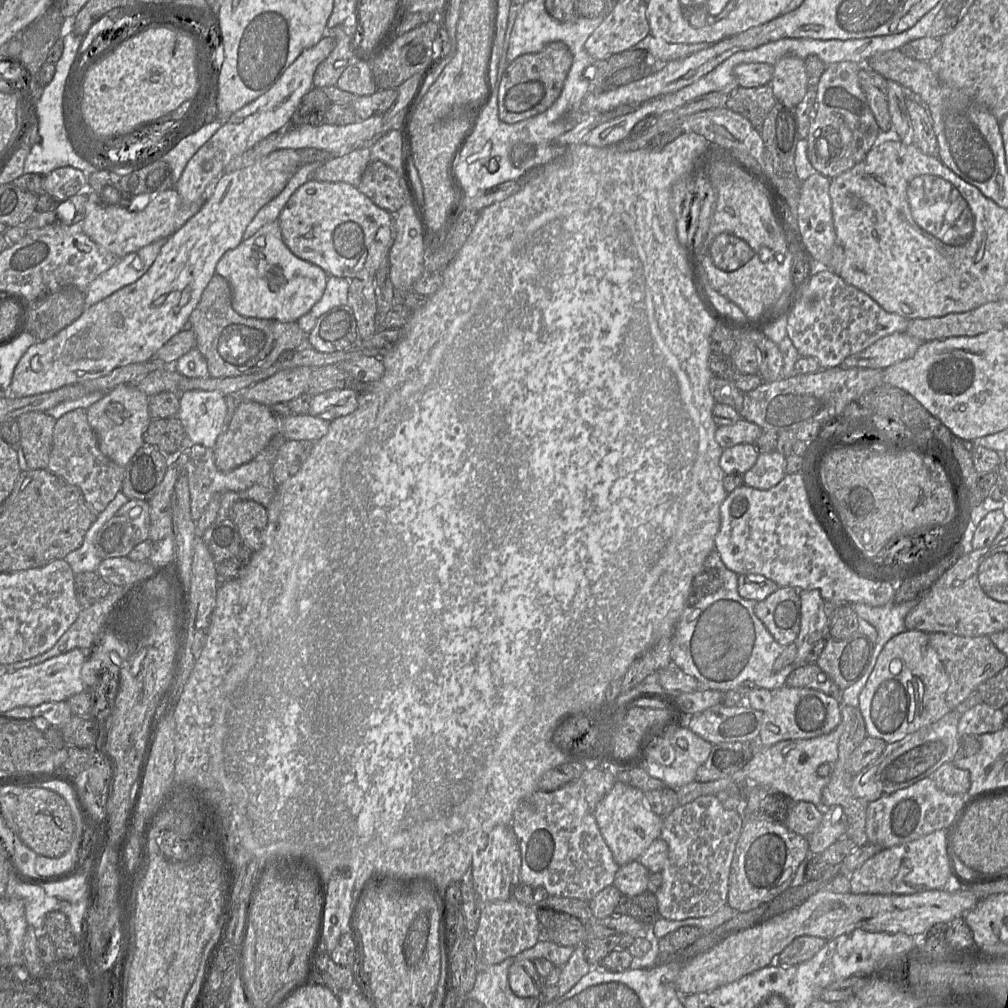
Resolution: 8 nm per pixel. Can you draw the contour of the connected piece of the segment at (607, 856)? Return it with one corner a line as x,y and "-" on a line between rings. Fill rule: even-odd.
585,761
583,772
568,784
554,790
537,790
524,798
513,814
511,828
521,853
520,881
533,888
544,888
549,895
575,898
589,902
601,890
613,885
619,868
604,841
595,820
597,804
611,791
615,783
614,767
601,768
600,761

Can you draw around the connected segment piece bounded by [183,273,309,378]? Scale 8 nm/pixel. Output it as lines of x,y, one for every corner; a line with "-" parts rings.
214,274
201,300
183,330
191,329
196,337
196,348
207,361
209,377
228,378
253,374
278,362
285,351
295,351
307,345
308,334
297,322
280,322
239,315
232,307
232,290
220,275

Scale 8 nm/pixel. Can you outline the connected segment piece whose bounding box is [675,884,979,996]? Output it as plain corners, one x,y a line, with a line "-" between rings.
830,884
809,897
802,905
775,916
754,927
733,934
687,962
685,962
676,978
677,991
682,995
697,994
704,995
718,987
732,983
748,974
772,965
777,956
796,938
801,936
815,936
827,941
842,934
863,929
874,932
885,932
889,934
904,933
910,936
920,935
928,932
931,927
938,923
949,923
955,918
963,917
974,909
979,899
968,890
959,887
951,887
943,890
928,890
916,894
853,894
837,893
830,889

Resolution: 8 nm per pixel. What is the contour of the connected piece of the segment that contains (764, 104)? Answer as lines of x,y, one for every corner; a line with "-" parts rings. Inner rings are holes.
766,84
754,88
734,88
728,95
725,107
746,117
760,132
776,102
771,85

